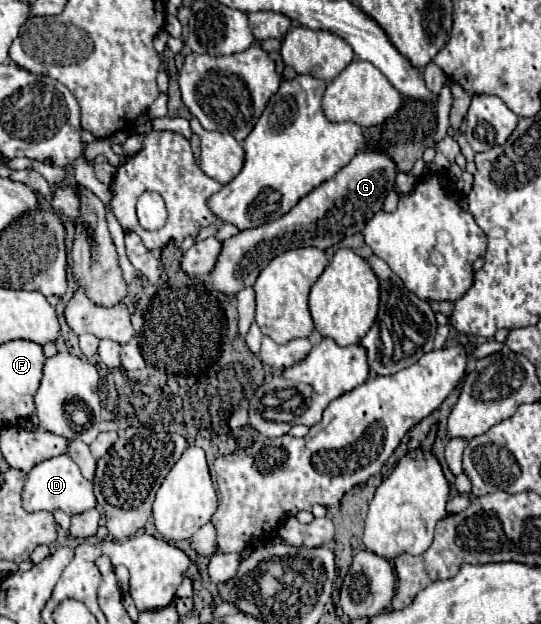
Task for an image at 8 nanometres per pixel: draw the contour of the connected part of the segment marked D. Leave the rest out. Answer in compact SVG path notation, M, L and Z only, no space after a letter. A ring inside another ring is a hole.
M56 455L42 463L38 463L26 477L22 489L22 507L28 513L36 511L64 511L66 515L78 515L92 507L96 507L96 499L92 493L92 485L88 479L82 477L78 465L68 455Z

